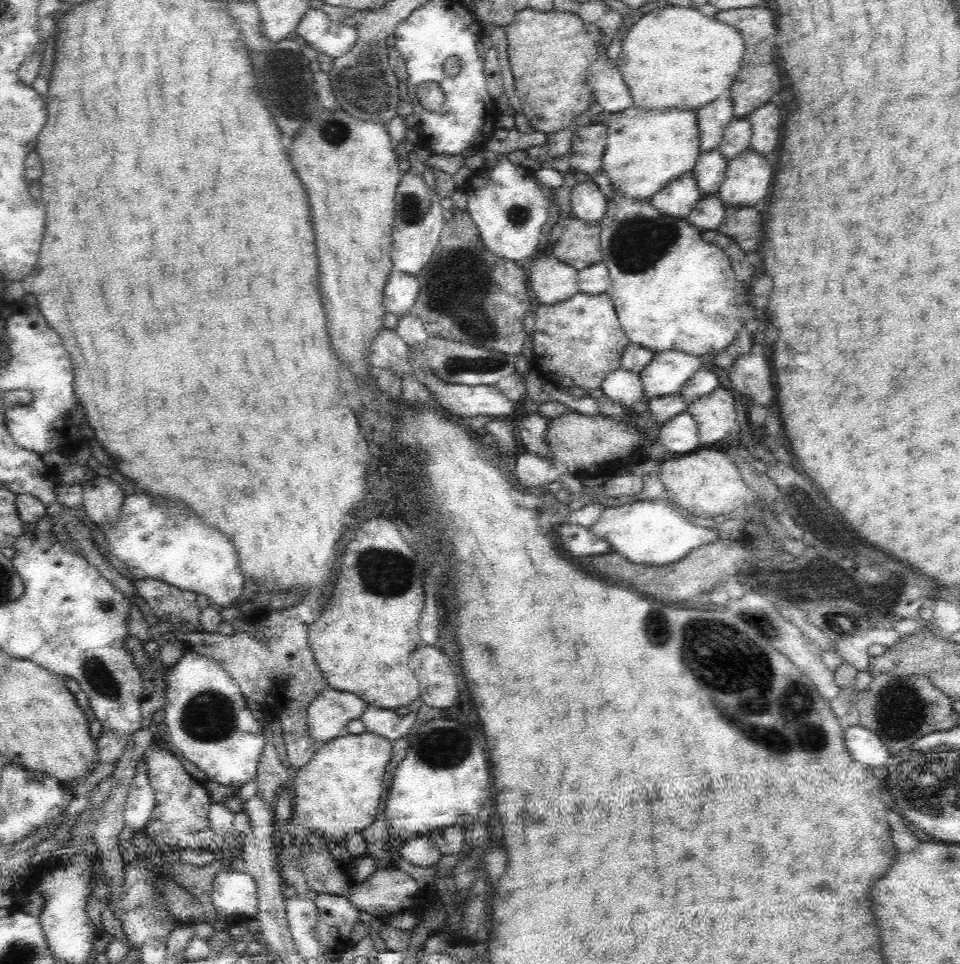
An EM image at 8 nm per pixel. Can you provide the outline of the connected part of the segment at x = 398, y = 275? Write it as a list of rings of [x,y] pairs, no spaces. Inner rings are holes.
[[[393,269],[384,286],[384,306],[396,316],[411,312],[418,296],[418,278]]]

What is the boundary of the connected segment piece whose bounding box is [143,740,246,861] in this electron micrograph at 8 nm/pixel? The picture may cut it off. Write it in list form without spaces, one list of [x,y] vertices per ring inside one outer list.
[[[158,740],[153,741],[143,754],[148,778],[155,790],[156,801],[151,820],[148,820],[145,827],[148,837],[161,838],[174,850],[187,848],[214,851],[226,861],[237,856],[246,837],[236,834],[236,832],[228,834],[228,836],[212,832],[208,819],[209,809],[213,804],[210,794],[206,792],[201,781],[198,781],[184,769],[180,760],[176,759],[175,754],[163,749],[164,743],[160,748],[160,744]]]

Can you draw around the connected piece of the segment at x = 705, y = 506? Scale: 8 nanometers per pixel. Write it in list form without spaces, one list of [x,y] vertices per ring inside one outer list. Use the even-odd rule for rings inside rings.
[[[700,450],[696,454],[668,458],[659,467],[659,477],[668,500],[684,508],[686,513],[692,512],[694,518],[714,518],[720,514],[728,516],[751,499],[749,486],[739,468],[730,455],[720,450]]]

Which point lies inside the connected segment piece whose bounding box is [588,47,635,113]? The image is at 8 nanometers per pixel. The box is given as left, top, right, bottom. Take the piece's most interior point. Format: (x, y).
(610, 91)

